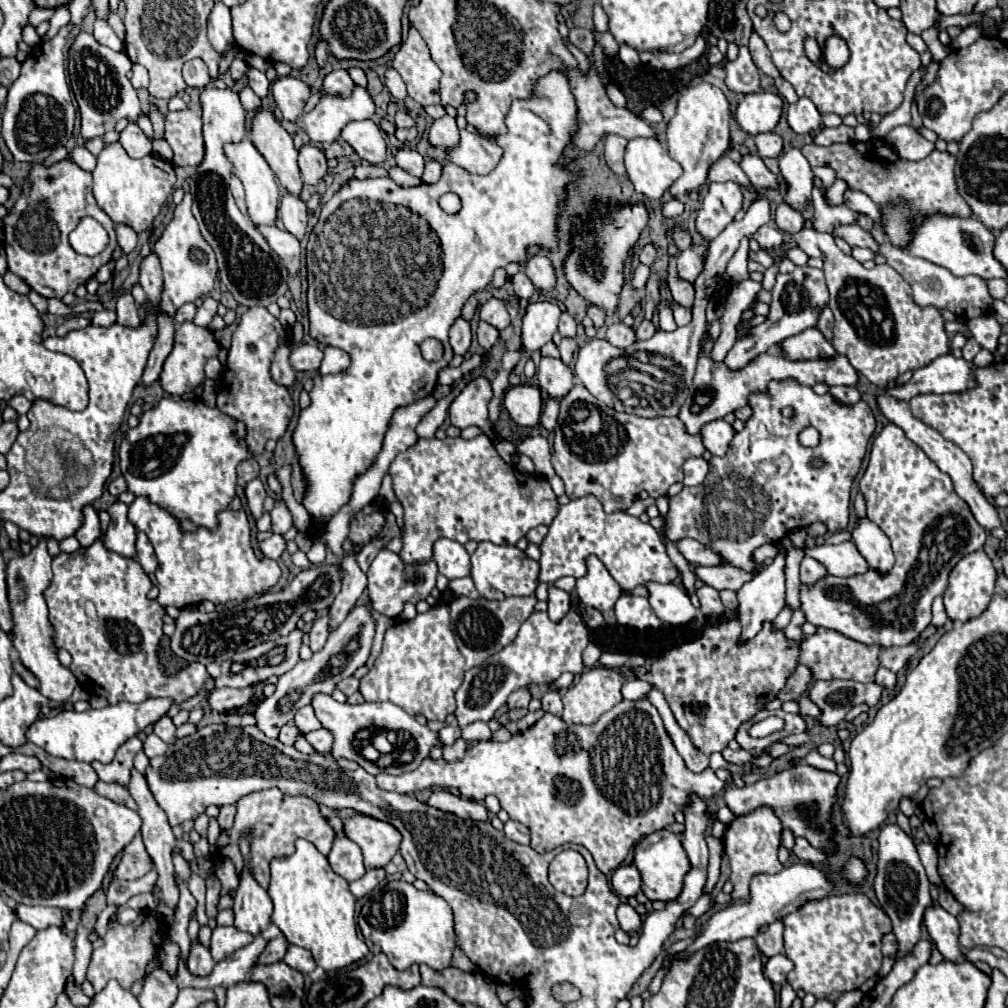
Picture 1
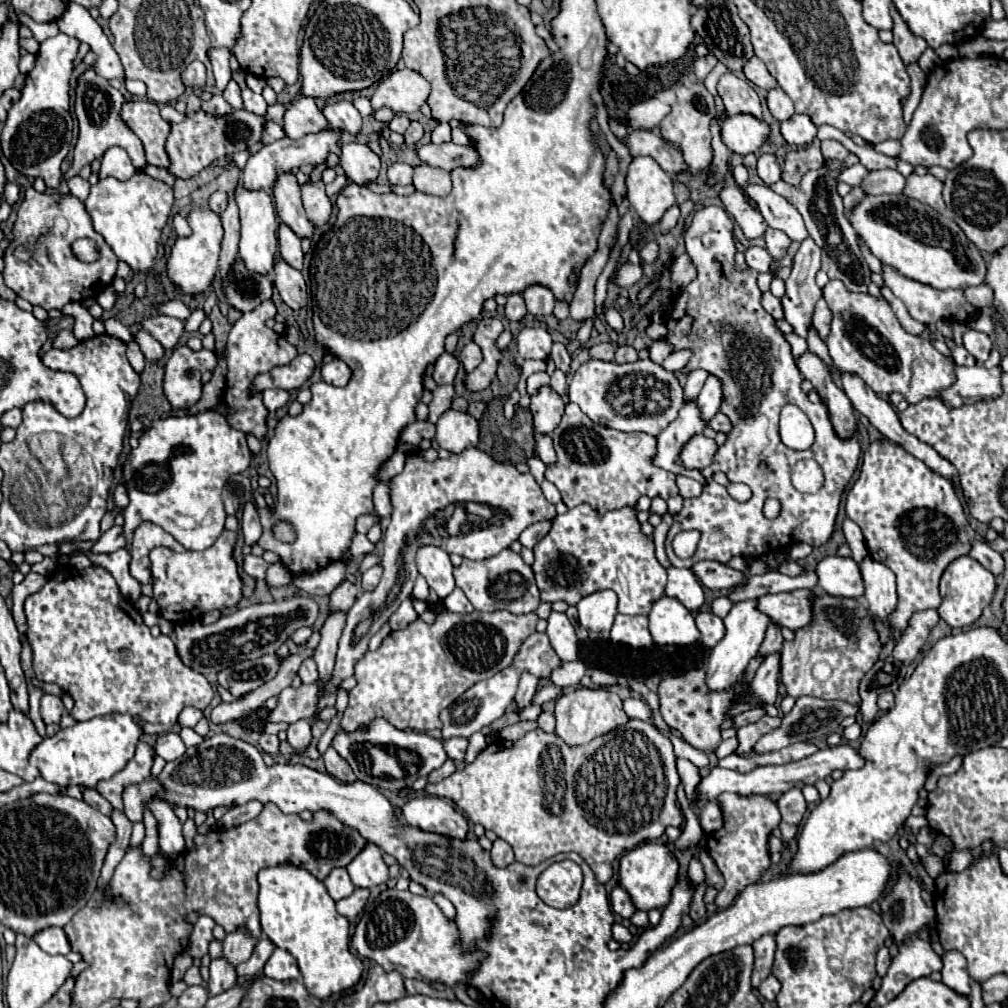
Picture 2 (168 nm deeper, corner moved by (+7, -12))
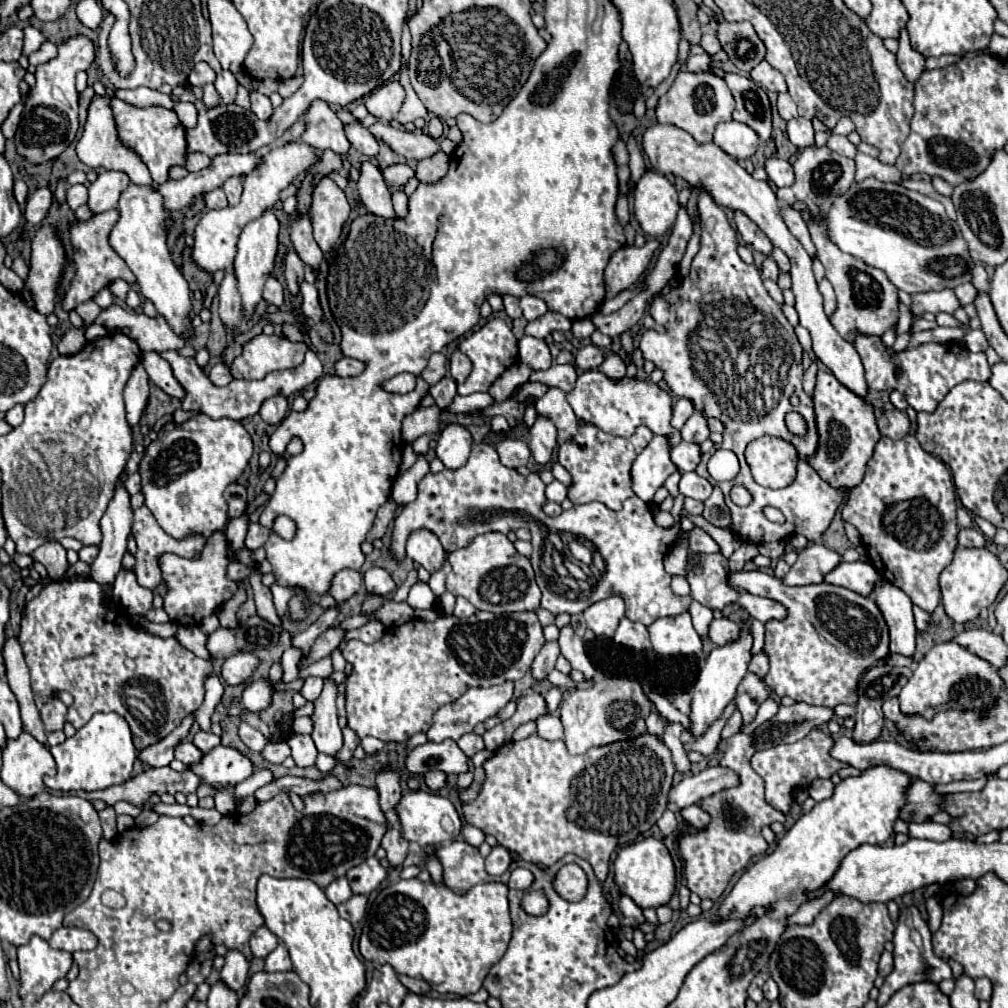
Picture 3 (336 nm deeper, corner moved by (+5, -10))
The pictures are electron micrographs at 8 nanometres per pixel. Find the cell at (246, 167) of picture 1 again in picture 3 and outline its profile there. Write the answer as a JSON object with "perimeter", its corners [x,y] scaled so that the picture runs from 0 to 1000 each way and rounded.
{"perimeter":[[[271,209],[261,211],[257,217],[253,217],[251,221],[245,221],[237,233],[235,239],[235,253],[231,259],[231,269],[235,275],[235,289],[239,293],[241,299],[241,311],[245,316],[253,314],[253,307],[257,303],[257,299],[261,297],[261,283],[265,279],[265,275],[271,269],[273,263],[273,253],[275,253],[275,231],[277,231],[277,219],[271,213]]]}

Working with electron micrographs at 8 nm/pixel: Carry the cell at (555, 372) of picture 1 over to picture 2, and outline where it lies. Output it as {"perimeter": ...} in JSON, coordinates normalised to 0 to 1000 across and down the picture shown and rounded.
{"perimeter":[[[539,382],[531,392],[527,392],[525,406],[531,416],[531,430],[547,430],[557,418],[561,398],[547,382]]]}

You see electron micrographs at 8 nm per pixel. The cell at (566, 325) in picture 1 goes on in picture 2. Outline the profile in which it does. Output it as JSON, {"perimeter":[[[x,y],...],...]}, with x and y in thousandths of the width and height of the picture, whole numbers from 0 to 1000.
{"perimeter":[[[549,340],[547,354],[551,356],[553,366],[557,366],[559,370],[564,370],[564,360],[566,360],[566,354],[564,354],[564,348],[563,348],[563,344],[561,344],[559,340]]]}

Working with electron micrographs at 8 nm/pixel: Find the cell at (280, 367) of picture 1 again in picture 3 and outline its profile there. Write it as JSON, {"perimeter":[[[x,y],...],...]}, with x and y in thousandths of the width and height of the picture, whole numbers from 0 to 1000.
{"perimeter":[[[269,394],[269,396],[265,396],[265,398],[261,400],[257,412],[259,412],[259,416],[261,416],[263,420],[267,420],[267,422],[277,422],[277,420],[283,416],[285,406],[287,406],[287,400],[285,400],[283,394]]]}

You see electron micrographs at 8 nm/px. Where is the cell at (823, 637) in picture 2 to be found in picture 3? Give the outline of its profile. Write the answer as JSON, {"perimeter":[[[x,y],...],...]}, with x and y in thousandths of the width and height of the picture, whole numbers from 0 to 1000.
{"perimeter":[[[733,566],[727,568],[723,576],[747,590],[763,592],[781,604],[777,616],[759,618],[757,648],[765,660],[759,672],[763,684],[773,691],[783,689],[803,699],[848,699],[852,672],[882,650],[882,624],[864,592],[822,578],[783,582],[769,570],[755,566]]]}

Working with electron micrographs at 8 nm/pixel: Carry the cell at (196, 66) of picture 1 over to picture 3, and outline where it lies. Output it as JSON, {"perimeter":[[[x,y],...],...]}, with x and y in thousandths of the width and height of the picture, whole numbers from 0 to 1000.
{"perimeter":[[[195,63],[188,72],[188,82],[201,86],[203,82],[211,82],[213,76],[215,76],[213,70],[205,63]]]}

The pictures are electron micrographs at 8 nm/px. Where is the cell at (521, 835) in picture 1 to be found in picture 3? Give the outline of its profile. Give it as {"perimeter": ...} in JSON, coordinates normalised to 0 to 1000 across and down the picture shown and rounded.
{"perimeter":[[[489,840],[489,844],[481,850],[481,862],[485,868],[497,868],[503,864],[503,860],[507,858],[507,850],[505,844],[501,840]]]}

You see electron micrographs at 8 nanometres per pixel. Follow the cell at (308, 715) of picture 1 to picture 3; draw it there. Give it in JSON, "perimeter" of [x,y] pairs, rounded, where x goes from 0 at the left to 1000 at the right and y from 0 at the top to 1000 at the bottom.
{"perimeter":[[[291,729],[285,737],[289,741],[289,751],[295,761],[313,759],[314,743],[313,743],[313,737],[309,735],[309,729]]]}

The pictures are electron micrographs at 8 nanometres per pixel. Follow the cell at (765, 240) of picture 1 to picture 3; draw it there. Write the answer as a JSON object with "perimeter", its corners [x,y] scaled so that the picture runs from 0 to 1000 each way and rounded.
{"perimeter":[[[761,255],[761,257],[757,259],[755,271],[757,271],[757,275],[761,275],[761,277],[765,277],[765,279],[771,279],[771,275],[773,275],[773,265],[769,263],[769,259],[767,259],[765,255]]]}

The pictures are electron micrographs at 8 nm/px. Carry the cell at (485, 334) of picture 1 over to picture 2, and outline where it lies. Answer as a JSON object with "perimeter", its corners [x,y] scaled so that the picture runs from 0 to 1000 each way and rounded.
{"perimeter":[[[463,340],[461,344],[459,344],[459,348],[457,348],[457,360],[459,360],[459,364],[461,364],[461,368],[463,370],[467,370],[475,360],[479,358],[479,352],[477,352],[477,344],[473,342],[473,340]]]}

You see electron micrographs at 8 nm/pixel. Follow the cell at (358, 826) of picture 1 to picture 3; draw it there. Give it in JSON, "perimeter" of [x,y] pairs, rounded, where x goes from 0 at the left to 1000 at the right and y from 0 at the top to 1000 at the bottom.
{"perimeter":[[[366,850],[364,854],[360,854],[360,858],[354,858],[344,866],[348,884],[352,888],[366,888],[370,882],[378,878],[382,870],[384,870],[384,864],[376,858],[374,850]]]}

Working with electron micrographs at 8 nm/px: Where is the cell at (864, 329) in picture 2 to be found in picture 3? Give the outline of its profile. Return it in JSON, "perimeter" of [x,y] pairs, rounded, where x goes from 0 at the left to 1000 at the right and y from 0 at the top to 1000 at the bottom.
{"perimeter":[[[850,334],[848,346],[858,364],[858,378],[868,388],[892,388],[908,408],[926,410],[936,394],[953,378],[981,378],[983,362],[977,350],[963,350],[955,340],[918,340],[904,348],[886,350],[874,342],[872,334]]]}

